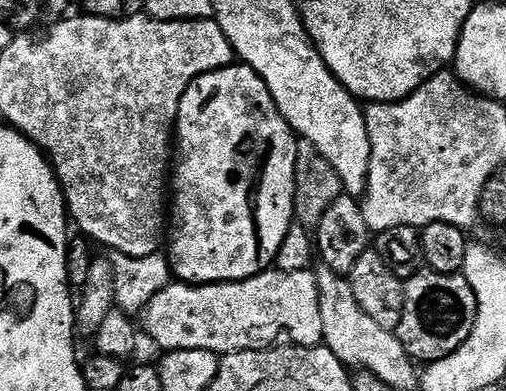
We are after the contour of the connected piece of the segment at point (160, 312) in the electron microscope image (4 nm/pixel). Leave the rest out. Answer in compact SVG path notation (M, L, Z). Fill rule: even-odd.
M260 272L246 280L232 280L226 284L186 284L171 282L145 307L145 332L165 352L175 350L211 350L218 354L237 351L259 351L288 341L299 347L315 347L325 339L321 295L316 275L307 272Z

